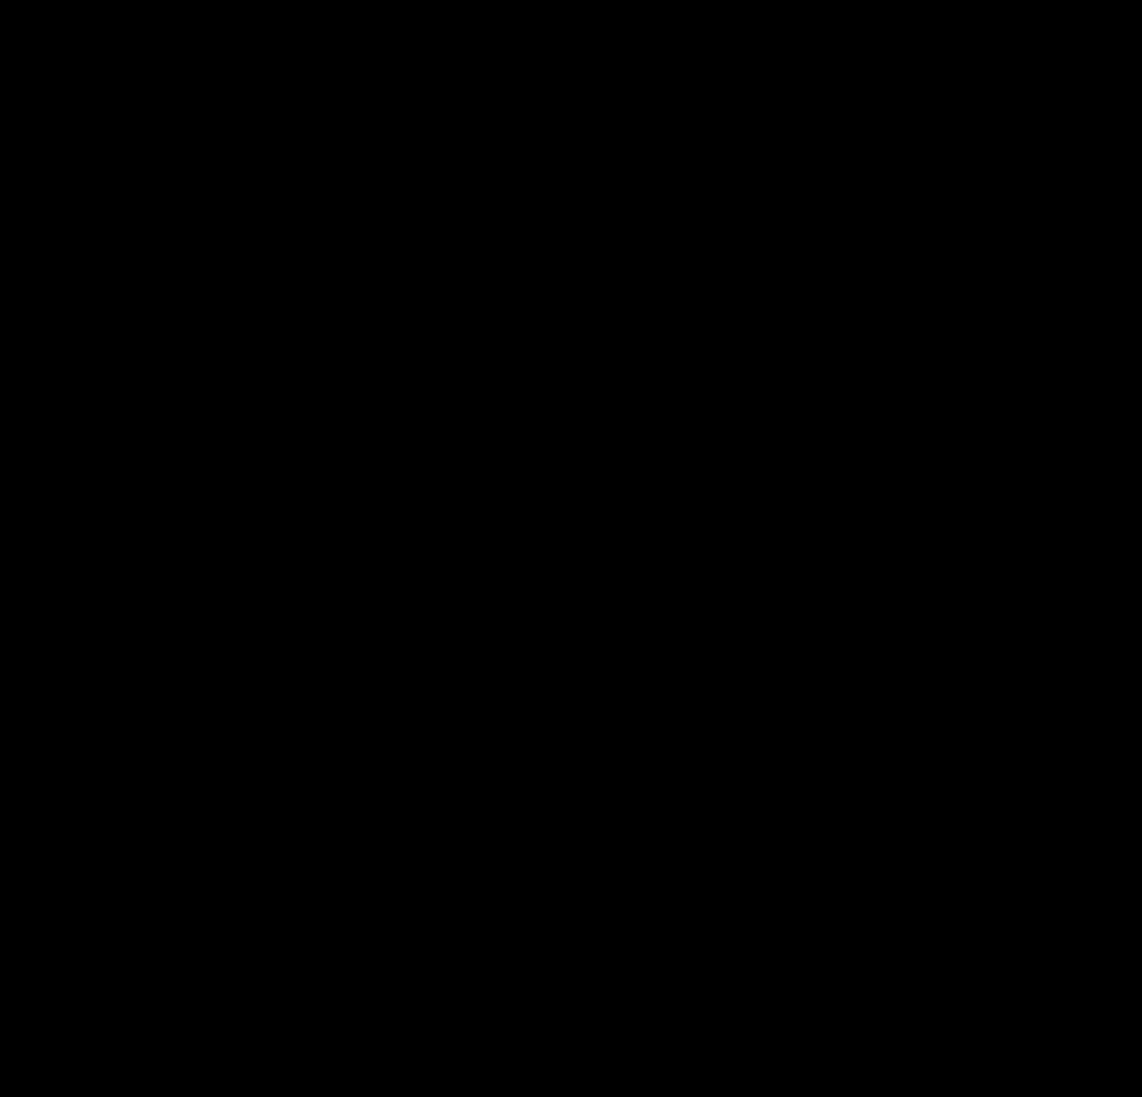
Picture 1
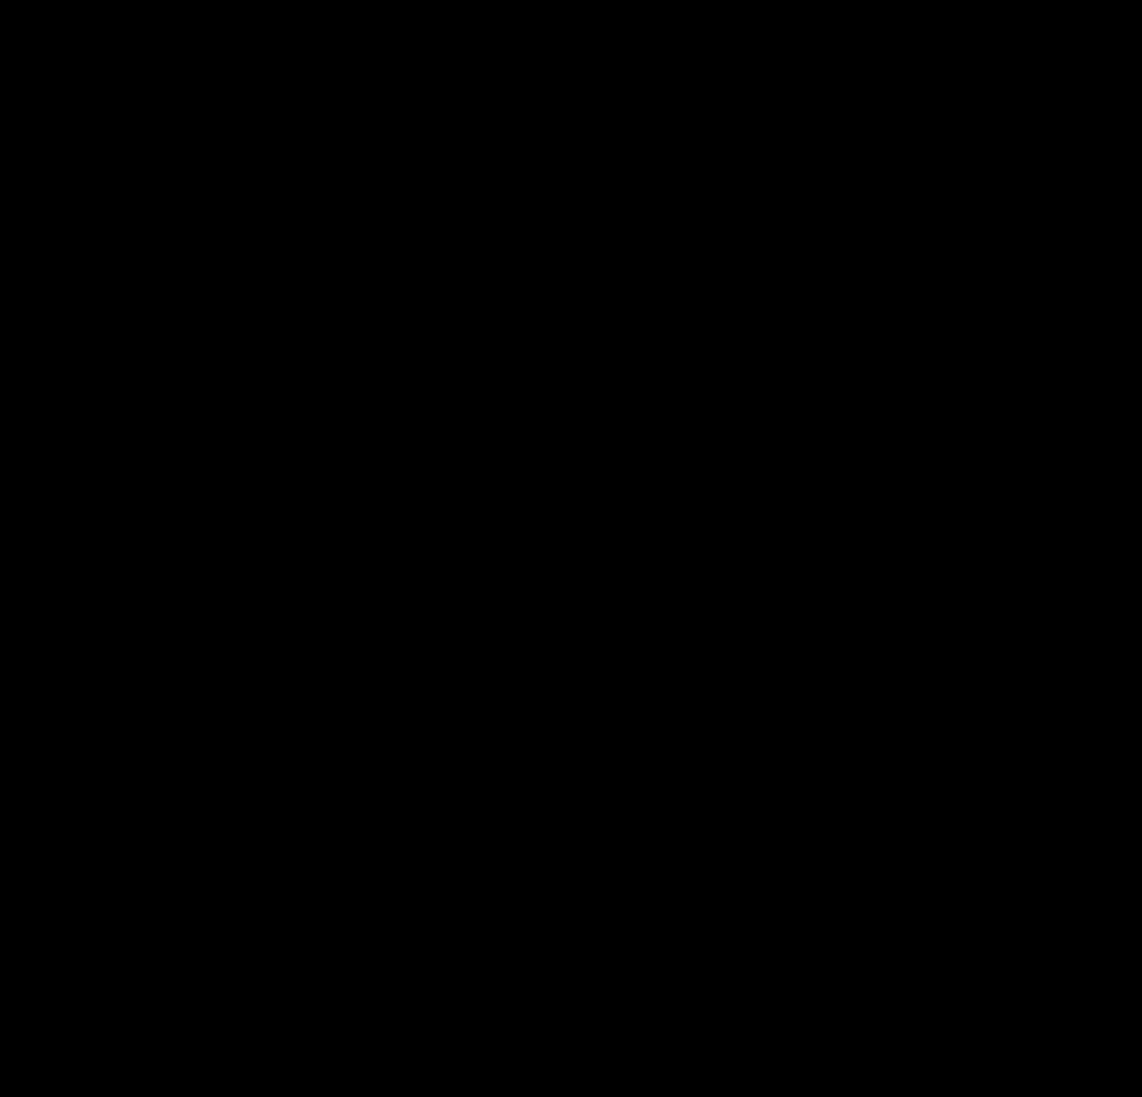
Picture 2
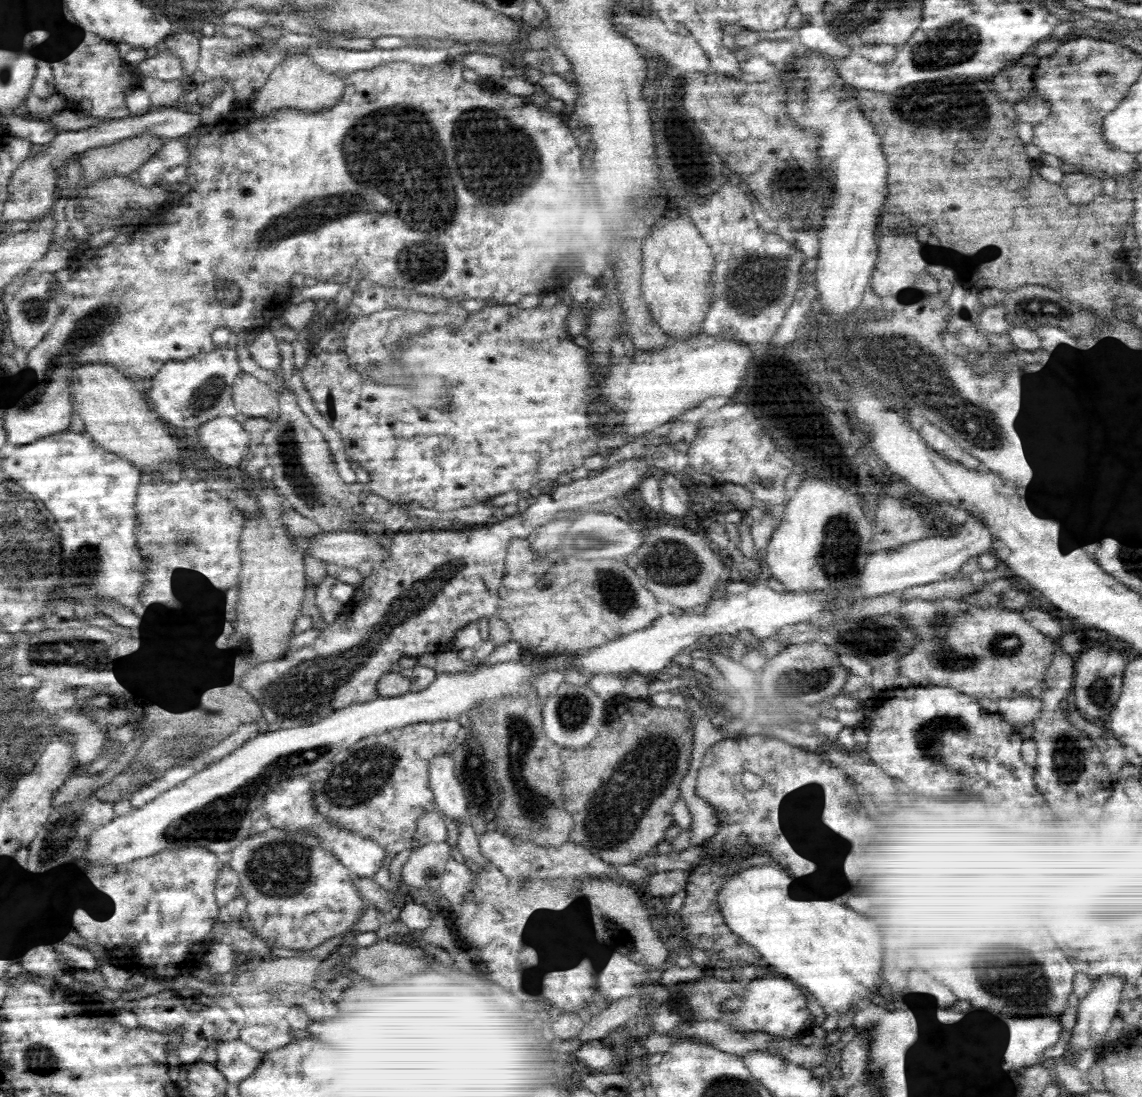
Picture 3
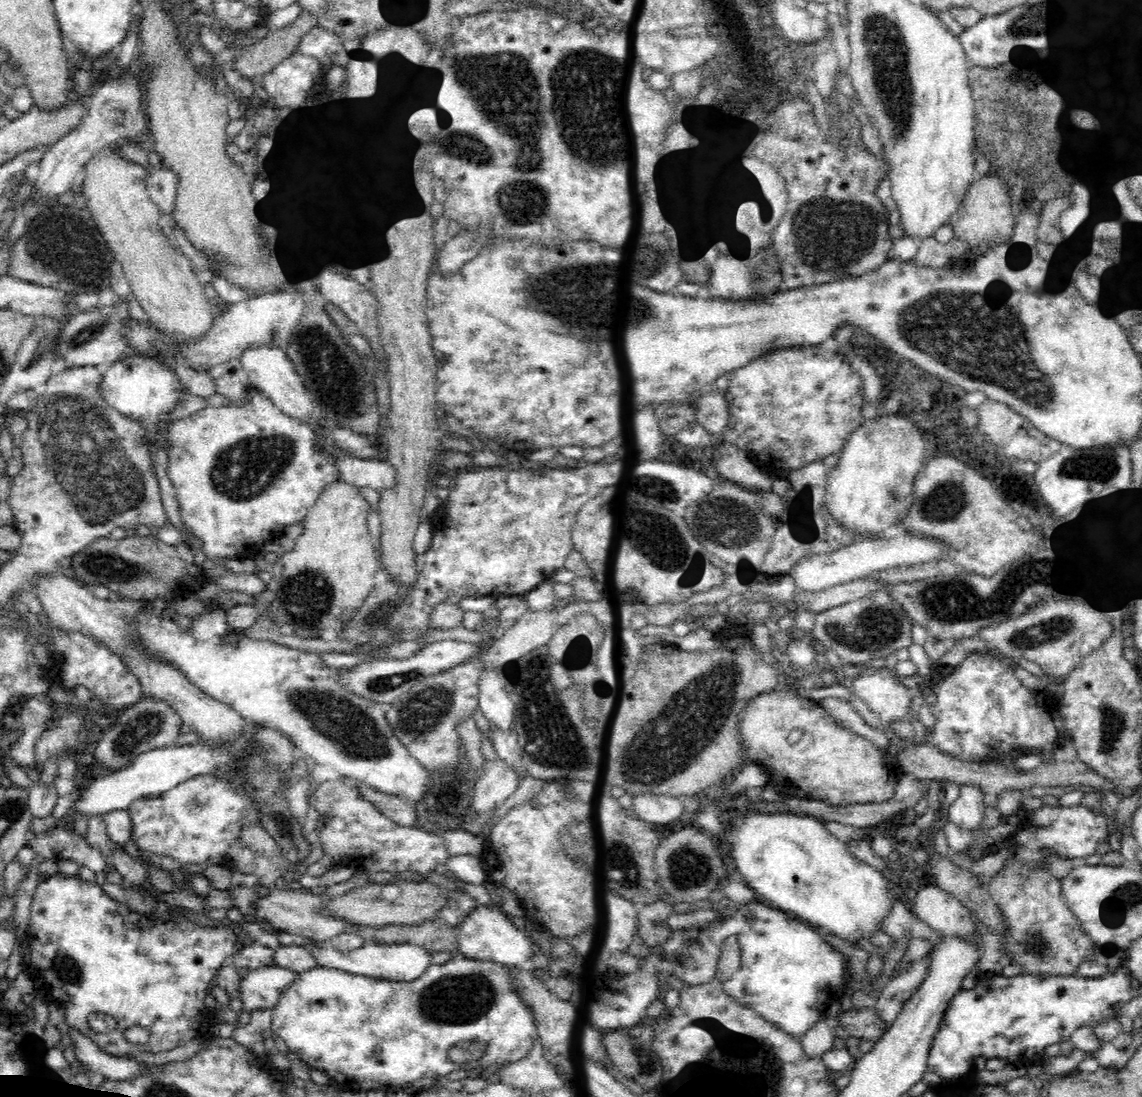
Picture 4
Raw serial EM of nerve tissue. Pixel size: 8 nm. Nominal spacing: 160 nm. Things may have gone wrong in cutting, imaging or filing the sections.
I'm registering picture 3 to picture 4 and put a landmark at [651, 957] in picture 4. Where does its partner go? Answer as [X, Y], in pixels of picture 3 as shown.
[635, 1004]

